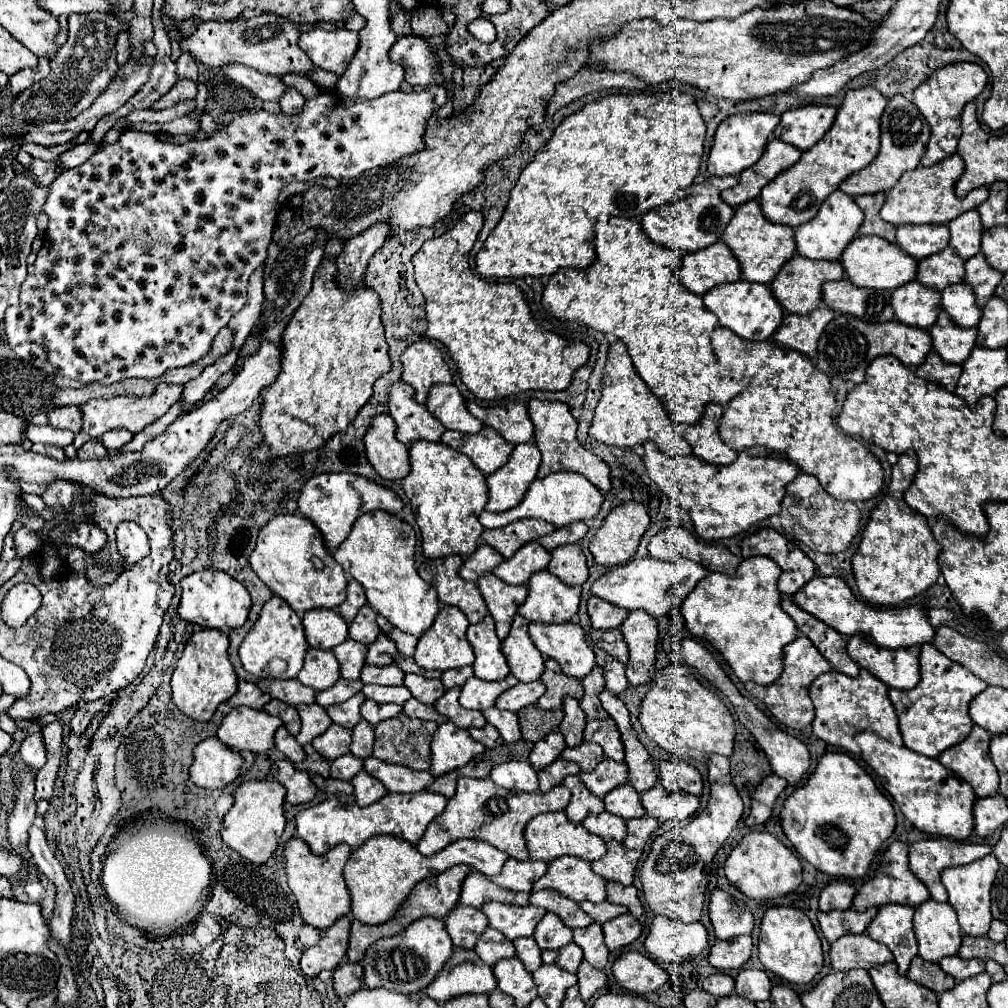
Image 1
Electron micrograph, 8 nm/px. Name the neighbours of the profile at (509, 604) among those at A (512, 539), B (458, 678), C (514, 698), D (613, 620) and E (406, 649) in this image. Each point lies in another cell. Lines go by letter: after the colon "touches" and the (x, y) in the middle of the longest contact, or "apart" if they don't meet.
A: apart
B: apart
C: apart
D: apart
E: apart

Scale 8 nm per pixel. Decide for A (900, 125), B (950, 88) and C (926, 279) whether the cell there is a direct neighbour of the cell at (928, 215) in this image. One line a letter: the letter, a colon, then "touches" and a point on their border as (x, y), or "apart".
A: touches (900, 177)
B: touches (938, 162)
C: apart

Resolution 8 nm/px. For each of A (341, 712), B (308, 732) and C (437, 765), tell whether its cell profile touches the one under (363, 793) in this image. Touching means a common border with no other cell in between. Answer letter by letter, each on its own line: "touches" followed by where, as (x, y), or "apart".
A: apart
B: apart
C: apart

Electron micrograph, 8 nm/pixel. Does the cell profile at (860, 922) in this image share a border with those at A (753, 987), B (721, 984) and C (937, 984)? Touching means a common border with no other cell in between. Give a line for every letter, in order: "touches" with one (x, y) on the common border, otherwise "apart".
A: apart
B: apart
C: apart

